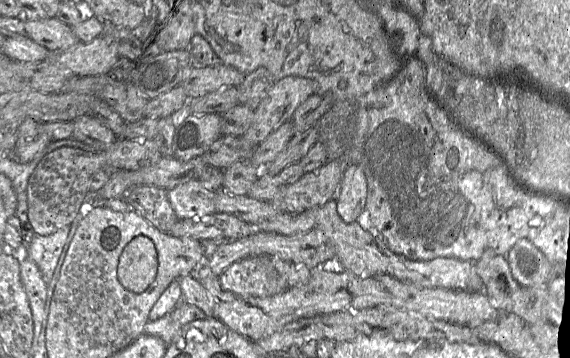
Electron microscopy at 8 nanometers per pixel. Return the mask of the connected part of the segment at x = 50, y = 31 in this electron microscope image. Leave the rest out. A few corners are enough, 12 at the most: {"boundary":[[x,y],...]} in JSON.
{"boundary":[[56,17],[25,20],[25,34],[50,52],[80,42]]}

